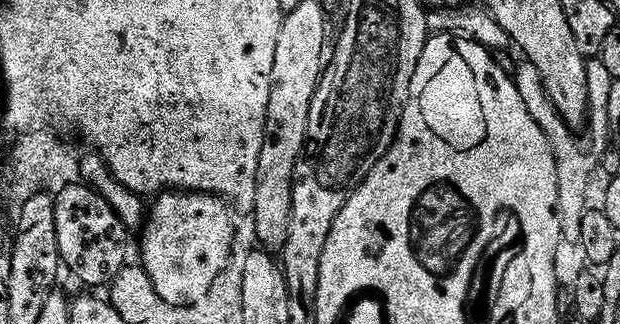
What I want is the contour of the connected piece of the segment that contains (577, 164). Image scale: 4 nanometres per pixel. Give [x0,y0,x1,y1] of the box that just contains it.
[513,61,592,241]

